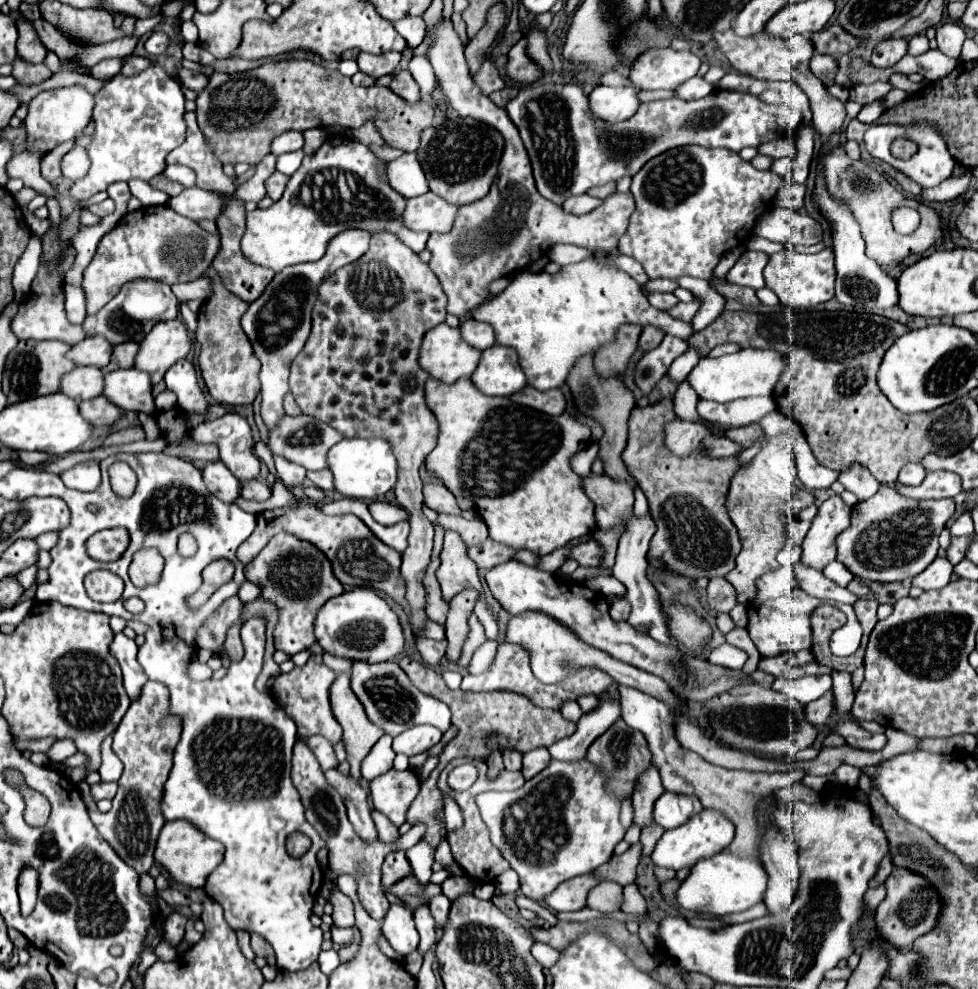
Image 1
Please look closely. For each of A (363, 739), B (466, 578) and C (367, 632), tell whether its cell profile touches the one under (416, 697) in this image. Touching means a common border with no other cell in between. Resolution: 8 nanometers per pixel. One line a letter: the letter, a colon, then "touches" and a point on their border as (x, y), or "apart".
A: touches (363, 706)
B: apart
C: touches (373, 663)

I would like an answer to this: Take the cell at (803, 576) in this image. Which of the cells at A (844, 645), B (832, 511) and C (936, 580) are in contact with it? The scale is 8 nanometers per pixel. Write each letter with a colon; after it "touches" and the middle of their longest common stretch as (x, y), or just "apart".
A: touches (844, 603)
B: touches (811, 567)
C: apart

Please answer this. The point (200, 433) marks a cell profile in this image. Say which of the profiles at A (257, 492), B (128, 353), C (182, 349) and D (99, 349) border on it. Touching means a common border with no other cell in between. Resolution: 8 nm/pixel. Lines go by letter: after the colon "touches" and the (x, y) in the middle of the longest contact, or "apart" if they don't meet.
A: touches (249, 481)
B: apart
C: apart
D: apart

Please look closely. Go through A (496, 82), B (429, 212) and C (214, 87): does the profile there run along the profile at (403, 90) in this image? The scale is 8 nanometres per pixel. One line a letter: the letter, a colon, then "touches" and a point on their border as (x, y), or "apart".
A: apart
B: apart
C: touches (402, 96)

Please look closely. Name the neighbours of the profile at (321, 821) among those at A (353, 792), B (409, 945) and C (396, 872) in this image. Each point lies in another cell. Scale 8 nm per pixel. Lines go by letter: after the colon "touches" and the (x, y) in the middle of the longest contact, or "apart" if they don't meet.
A: touches (346, 811)
B: touches (386, 912)
C: touches (381, 865)

